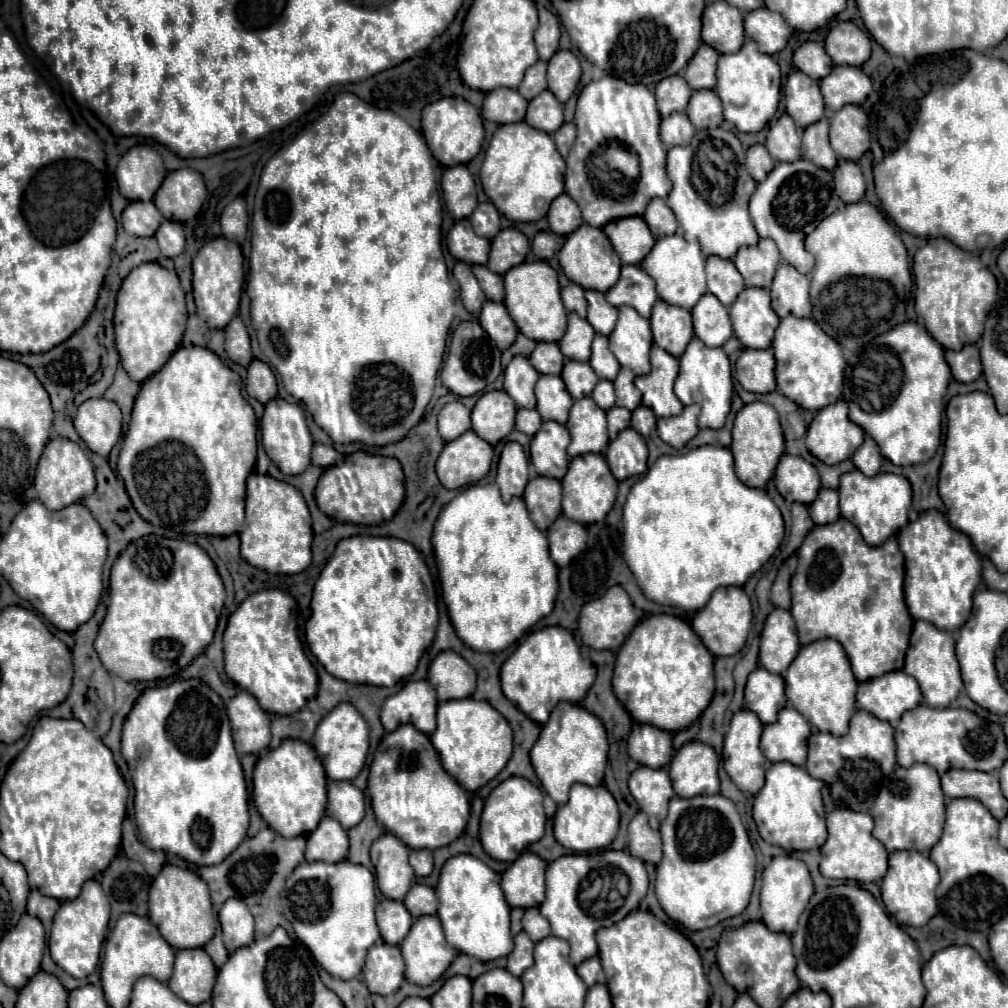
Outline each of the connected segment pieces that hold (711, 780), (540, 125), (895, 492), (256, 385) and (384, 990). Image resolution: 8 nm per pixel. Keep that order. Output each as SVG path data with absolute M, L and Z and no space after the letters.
M691 740L685 742L673 756L667 772L673 782L673 790L681 798L693 798L697 794L717 794L717 754L711 746Z
M543 90L537 98L529 102L525 122L529 122L529 126L537 130L553 134L553 130L563 124L563 104L553 98L551 90Z
M859 470L845 472L839 484L839 508L841 516L853 522L869 546L879 546L885 538L899 532L907 522L907 512L911 506L911 484L905 476L897 474L877 474L873 478L861 474Z
M253 360L247 368L247 382L245 382L247 394L251 398L257 398L261 404L269 402L275 394L277 394L277 380L275 374L271 372L271 368L261 362L261 360Z
M377 940L369 948L363 968L363 978L371 992L381 996L393 994L403 982L403 972L405 972L405 962L399 946Z

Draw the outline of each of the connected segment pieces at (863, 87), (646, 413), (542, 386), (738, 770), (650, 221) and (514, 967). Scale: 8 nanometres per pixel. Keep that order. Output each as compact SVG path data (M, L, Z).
M833 66L819 86L825 106L831 110L841 110L845 104L863 104L871 94L871 78L855 66Z
M637 406L631 412L631 428L637 430L641 436L647 436L655 428L657 416L647 406Z
M539 376L535 386L535 398L537 412L543 420L555 420L561 424L567 422L573 398L569 398L569 392L565 390L565 384L559 376Z
M739 710L731 718L731 726L725 734L725 744L723 744L725 772L729 774L729 778L735 782L735 786L739 790L749 792L749 794L757 794L761 790L761 786L765 784L765 758L759 750L761 730L763 730L763 724L757 718L757 714L753 714L751 710Z
M653 198L653 202L649 202L643 218L655 238L677 232L677 218L675 218L673 210L665 204L663 198Z
M519 932L515 936L515 946L513 952L509 954L509 962L507 962L507 970L513 976L521 976L531 964L533 964L533 942L525 932Z

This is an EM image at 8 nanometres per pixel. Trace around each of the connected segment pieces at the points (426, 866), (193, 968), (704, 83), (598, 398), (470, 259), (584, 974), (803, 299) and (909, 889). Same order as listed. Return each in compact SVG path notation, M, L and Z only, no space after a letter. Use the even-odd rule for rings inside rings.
M409 850L409 864L417 876L427 876L433 870L433 852L431 850Z
M203 948L177 950L173 976L169 978L169 988L185 1000L187 1004L201 1004L211 1000L211 990L215 984L217 968Z
M701 44L695 52L695 56L689 60L687 68L681 72L681 76L689 82L693 90L703 90L703 88L715 88L717 78L715 78L715 64L717 64L719 52L715 52L711 46Z
M599 380L597 386L593 388L591 398L595 400L595 404L603 410L607 410L609 406L615 406L615 394L613 394L613 382L609 380Z
M467 218L457 220L453 224L453 228L447 234L447 248L455 260L467 264L487 264L489 240L477 236Z
M593 956L593 958L587 958L585 962L581 962L581 964L577 966L577 974L581 974L581 978L583 978L583 982L585 982L587 986L603 984L603 982L605 982L605 974L603 974L599 956Z
M781 264L771 284L771 306L779 318L793 314L797 318L811 318L809 276L797 272L789 264Z
M901 850L889 854L889 870L881 882L881 898L891 918L905 926L925 926L937 912L935 888L939 884L937 866L927 854L917 850Z

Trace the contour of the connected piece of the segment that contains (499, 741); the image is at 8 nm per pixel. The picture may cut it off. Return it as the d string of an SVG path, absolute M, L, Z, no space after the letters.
M463 698L439 704L437 730L431 734L431 742L439 752L445 772L467 792L477 792L505 768L511 756L513 732L489 702Z

